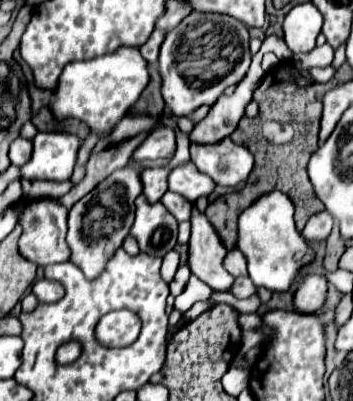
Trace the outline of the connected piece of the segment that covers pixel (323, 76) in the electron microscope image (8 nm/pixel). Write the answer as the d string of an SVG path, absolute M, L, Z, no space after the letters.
M330 64L325 68L312 68L310 74L316 79L317 82L325 83L328 82L336 73L333 65Z

